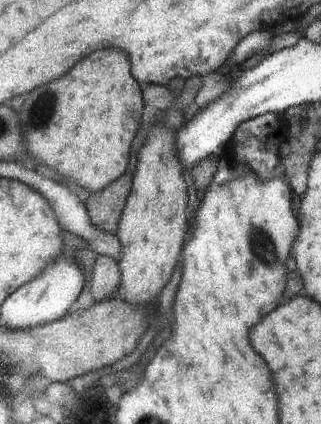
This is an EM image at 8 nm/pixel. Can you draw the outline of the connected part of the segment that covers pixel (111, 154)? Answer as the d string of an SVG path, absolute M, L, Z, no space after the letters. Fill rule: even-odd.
M105 48L95 52L93 60L91 56L83 58L69 74L51 82L49 86L35 90L27 98L21 110L21 122L23 122L22 127L25 130L28 146L26 153L30 154L29 158L37 158L41 164L47 164L53 170L59 168L61 174L67 174L69 180L63 178L64 183L75 183L85 191L95 194L107 188L117 178L121 178L129 168L131 146L137 132L141 130L143 92L131 72L129 56L123 50L115 50L115 48ZM129 116L131 116L131 130L125 128L125 120Z

